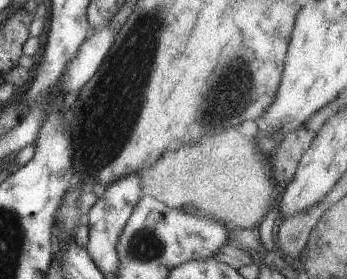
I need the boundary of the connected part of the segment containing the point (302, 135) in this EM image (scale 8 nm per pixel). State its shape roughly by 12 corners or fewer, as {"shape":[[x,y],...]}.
{"shape":[[304,126],[273,154],[280,187],[292,178],[316,133]]}

